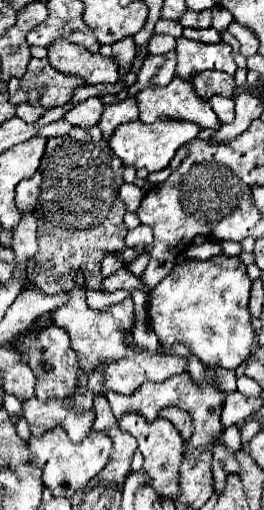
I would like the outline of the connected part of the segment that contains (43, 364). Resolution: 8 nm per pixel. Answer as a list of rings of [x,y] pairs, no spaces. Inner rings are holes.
[[[50,326],[46,330],[30,332],[30,334],[20,338],[20,344],[26,346],[28,366],[32,368],[32,372],[36,376],[36,398],[38,400],[66,398],[68,394],[72,394],[76,390],[80,366],[78,366],[76,352],[72,350],[68,334],[64,334],[64,330],[60,330],[56,326]],[[40,350],[44,350],[44,354],[40,354]]]

